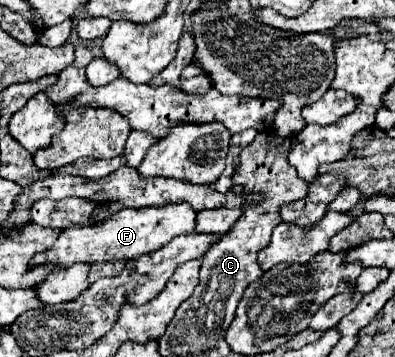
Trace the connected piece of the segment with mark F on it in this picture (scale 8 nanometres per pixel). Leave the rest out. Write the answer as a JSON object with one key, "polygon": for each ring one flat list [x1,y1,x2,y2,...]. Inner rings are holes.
{"polygon":[[165,204,165,206,153,206,153,208,125,208,117,212,117,216,111,216,109,220,101,222,99,226,91,226,89,222,71,226,63,230,63,234,57,238,53,248,49,248,43,254,37,254,33,264,45,264,53,262,61,268,69,268,75,262,105,262,105,260,133,260,145,252,153,252,157,248,163,248,167,242,171,242,175,236,191,234,195,232,197,224,197,212,189,208,189,204]]}

